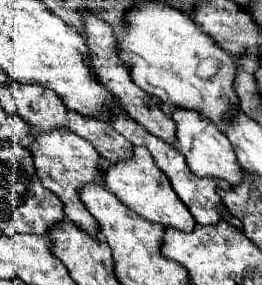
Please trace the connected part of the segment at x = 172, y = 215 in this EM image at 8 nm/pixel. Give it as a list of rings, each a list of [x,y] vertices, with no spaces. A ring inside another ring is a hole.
[[[135,147],[133,159],[119,161],[113,167],[105,167],[103,181],[111,193],[115,193],[129,209],[133,209],[137,215],[145,217],[147,221],[155,221],[155,223],[161,223],[165,227],[181,229],[183,233],[193,231],[197,225],[197,221],[193,219],[193,215],[185,207],[185,203],[173,191],[165,173],[155,165],[153,157],[147,153],[145,147]]]

